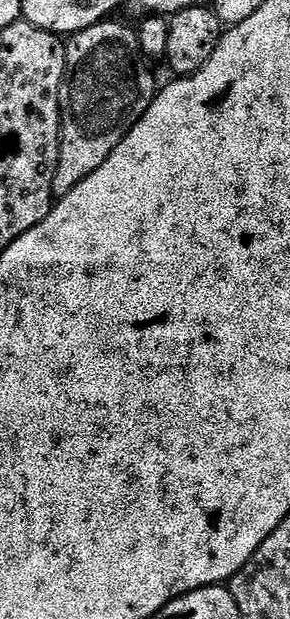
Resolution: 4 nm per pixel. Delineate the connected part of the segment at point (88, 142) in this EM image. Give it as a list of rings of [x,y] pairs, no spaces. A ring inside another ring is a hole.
[[[102,21],[68,36],[65,43],[65,76],[59,93],[61,106],[61,144],[59,161],[53,178],[53,194],[60,197],[71,193],[79,181],[91,177],[107,157],[125,140],[125,134],[134,123],[145,116],[145,110],[153,104],[159,90],[159,82],[153,76],[150,60],[145,58],[137,40],[136,30],[125,23]]]

